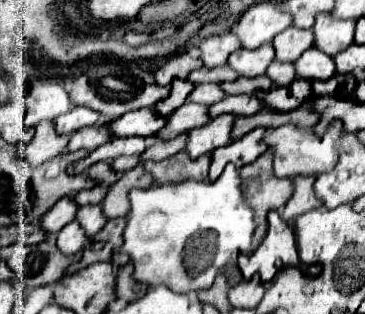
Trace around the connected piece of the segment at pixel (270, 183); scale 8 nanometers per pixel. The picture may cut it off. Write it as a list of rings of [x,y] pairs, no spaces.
[[[271,151],[241,169],[241,189],[245,203],[255,211],[257,229],[253,233],[253,247],[261,245],[267,233],[267,213],[285,205],[293,193],[291,179],[281,179],[273,173]]]

